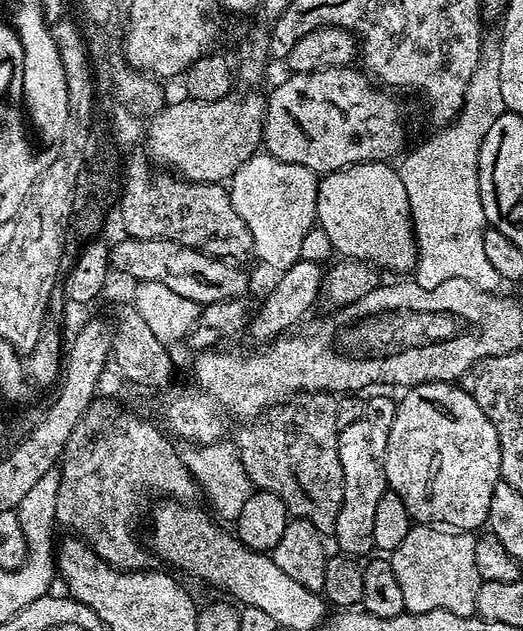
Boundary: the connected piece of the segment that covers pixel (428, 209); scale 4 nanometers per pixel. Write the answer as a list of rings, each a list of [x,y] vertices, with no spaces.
[[[496,23],[489,27],[481,36],[478,67],[467,86],[459,114],[452,122],[436,130],[438,132],[408,157],[403,156],[402,163],[399,162],[397,166],[410,202],[416,236],[414,281],[424,289],[437,288],[443,282],[455,278],[469,281],[478,289],[493,293],[502,285],[483,248],[488,226],[482,209],[477,167],[480,163],[481,141],[498,117],[507,112],[501,85],[503,28]]]

